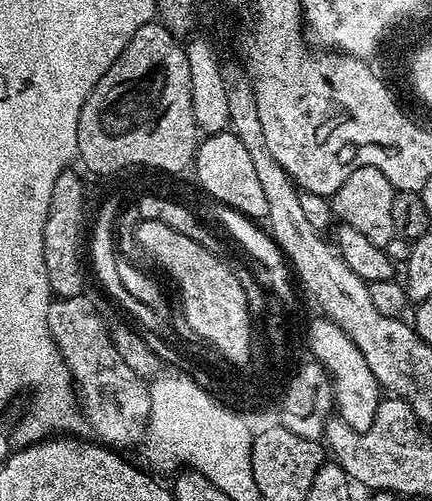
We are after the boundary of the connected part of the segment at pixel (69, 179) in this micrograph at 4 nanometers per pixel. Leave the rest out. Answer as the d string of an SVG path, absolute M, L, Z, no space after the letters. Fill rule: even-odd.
M64 170L54 181L53 190L50 193L49 210L46 212L45 228L42 232L46 278L49 280L52 295L58 298L72 298L83 294L85 290L83 288L85 270L82 262L85 260L85 230L83 234L85 190L80 178L71 172L73 171Z

